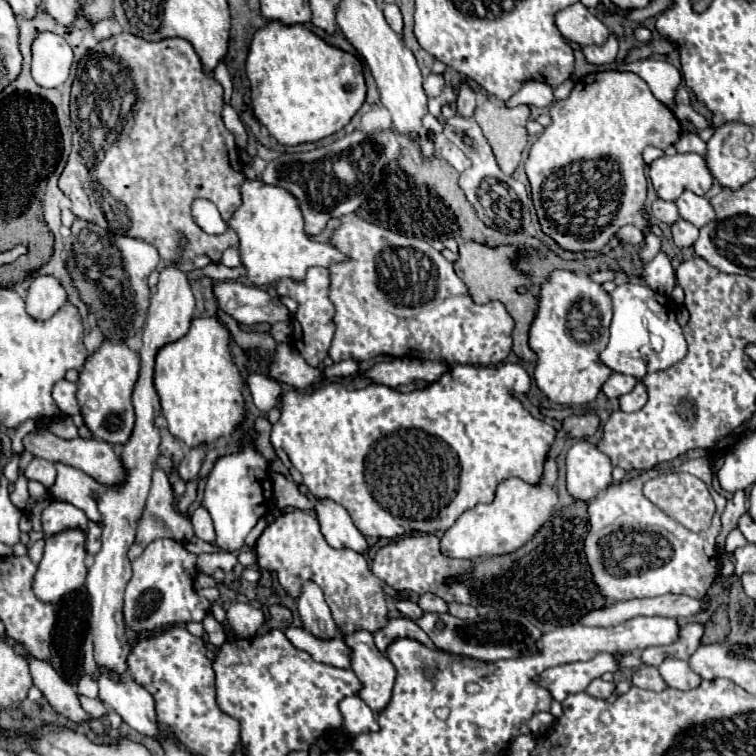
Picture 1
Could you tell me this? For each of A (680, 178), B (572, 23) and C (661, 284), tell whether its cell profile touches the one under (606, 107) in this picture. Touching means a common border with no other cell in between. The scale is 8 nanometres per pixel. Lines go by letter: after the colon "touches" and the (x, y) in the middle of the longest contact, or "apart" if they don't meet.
A: touches (647, 176)
B: apart
C: touches (653, 258)

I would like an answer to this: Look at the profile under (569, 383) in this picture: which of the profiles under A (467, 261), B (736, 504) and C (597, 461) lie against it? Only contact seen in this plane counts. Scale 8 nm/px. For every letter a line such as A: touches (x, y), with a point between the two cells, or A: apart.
A: touches (530, 325)
B: apart
C: apart

